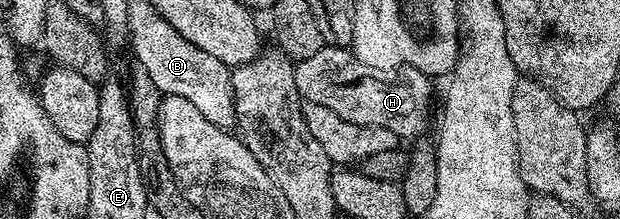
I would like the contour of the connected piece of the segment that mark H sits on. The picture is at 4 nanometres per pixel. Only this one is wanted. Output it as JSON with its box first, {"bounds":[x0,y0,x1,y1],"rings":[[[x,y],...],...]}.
{"bounds":[294,45,433,140],"rings":[[[324,45],[318,52],[314,52],[314,56],[295,63],[294,80],[304,102],[322,104],[322,108],[338,112],[338,116],[342,116],[342,120],[350,120],[350,124],[388,128],[394,132],[397,140],[419,139],[423,135],[420,133],[428,126],[428,117],[432,114],[433,79],[429,75],[409,66],[400,66],[396,70],[372,70],[359,62],[351,49],[343,46]]]}

